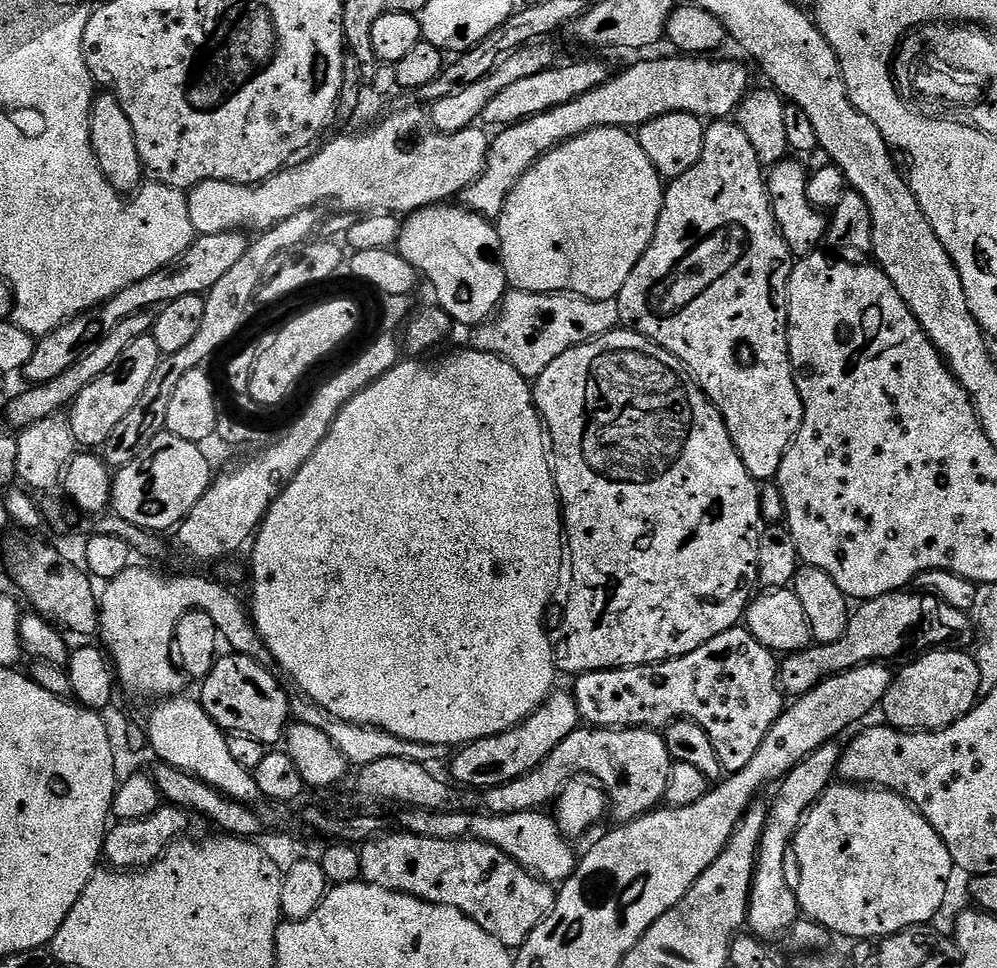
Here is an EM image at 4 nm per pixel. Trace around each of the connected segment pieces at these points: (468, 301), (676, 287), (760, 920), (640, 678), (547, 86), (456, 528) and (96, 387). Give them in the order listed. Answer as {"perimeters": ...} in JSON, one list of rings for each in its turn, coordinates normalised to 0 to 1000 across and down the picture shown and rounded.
{"perimeters":[[[[456,210],[432,211],[429,215],[420,215],[412,220],[401,237],[399,259],[403,267],[407,267],[407,271],[414,273],[424,288],[426,285],[433,292],[437,301],[436,313],[445,319],[454,333],[458,336],[480,337],[497,325],[506,303],[512,298],[502,271],[502,242],[498,232],[490,224],[481,223],[472,215],[456,215],[453,211]]],[[[722,122],[711,127],[706,133],[706,150],[704,163],[688,176],[688,180],[677,183],[667,193],[666,212],[660,225],[660,233],[656,238],[656,246],[644,262],[640,275],[632,279],[632,287],[628,287],[628,295],[624,295],[622,305],[618,307],[622,317],[623,336],[629,337],[633,342],[640,343],[648,350],[667,360],[686,375],[687,380],[694,385],[707,409],[713,413],[715,419],[724,428],[730,441],[732,452],[748,481],[748,486],[759,498],[777,497],[780,486],[784,481],[784,473],[788,465],[796,457],[800,444],[806,435],[806,420],[804,411],[800,407],[798,392],[794,385],[794,371],[790,365],[790,288],[794,282],[796,261],[778,231],[777,221],[774,219],[774,210],[771,207],[768,178],[764,173],[760,159],[756,159],[756,151],[748,144],[748,138],[733,123]]],[[[836,767],[820,771],[816,779],[804,783],[804,787],[800,787],[800,791],[796,791],[796,795],[792,795],[781,807],[782,819],[770,835],[770,851],[764,862],[762,883],[758,886],[758,902],[754,908],[754,923],[750,929],[748,955],[757,968],[782,967],[785,963],[787,966],[803,945],[802,933],[798,930],[798,919],[792,908],[792,877],[802,850],[840,801],[845,776],[844,770],[841,770]]],[[[746,647],[728,651],[724,655],[720,655],[720,659],[712,659],[712,663],[700,667],[700,671],[696,671],[687,678],[677,678],[674,682],[664,682],[660,686],[645,686],[635,690],[609,690],[603,694],[585,694],[584,697],[577,699],[576,707],[578,707],[576,718],[580,729],[580,738],[587,749],[596,752],[652,752],[666,754],[679,744],[694,744],[711,759],[712,764],[715,767],[716,775],[719,776],[719,783],[723,787],[725,796],[730,800],[743,798],[752,787],[752,783],[756,783],[756,779],[760,779],[760,775],[764,771],[764,762],[768,762],[768,758],[772,758],[772,750],[776,750],[776,746],[785,738],[788,730],[788,719],[782,710],[782,687],[779,675],[773,674],[768,667],[764,667],[764,663],[760,663],[760,659],[756,659],[754,654]]],[[[584,62],[580,66],[563,65],[557,70],[550,70],[544,76],[535,76],[532,81],[524,81],[516,85],[516,89],[508,89],[508,93],[499,96],[499,101],[491,104],[483,121],[484,127],[509,130],[521,128],[545,116],[550,116],[560,110],[568,110],[568,105],[576,105],[576,101],[584,101],[592,93],[606,87],[612,81],[612,73],[602,62]]],[[[468,362],[458,368],[449,368],[438,380],[432,380],[424,376],[424,371],[409,370],[404,374],[398,374],[383,390],[379,390],[367,403],[363,403],[339,428],[339,432],[331,440],[327,452],[315,465],[315,469],[299,486],[299,490],[285,504],[285,509],[271,523],[271,527],[265,533],[260,546],[252,559],[253,566],[253,591],[251,587],[251,599],[253,595],[253,624],[251,620],[251,635],[257,647],[257,654],[261,656],[268,677],[277,681],[276,689],[286,694],[299,710],[304,718],[325,736],[337,740],[340,744],[346,744],[352,748],[365,748],[369,752],[381,752],[385,756],[395,758],[404,764],[419,767],[420,769],[448,769],[450,771],[464,771],[474,769],[477,764],[491,762],[520,750],[536,733],[546,728],[547,723],[554,718],[559,710],[558,698],[558,670],[555,658],[550,658],[546,650],[546,635],[554,624],[554,615],[562,603],[562,590],[568,587],[568,551],[566,549],[566,534],[562,523],[562,512],[558,508],[558,489],[555,476],[552,474],[552,459],[548,454],[548,439],[542,432],[542,426],[538,423],[538,413],[534,409],[535,398],[512,374],[508,374],[504,368],[496,368],[490,364],[478,364]]],[[[151,345],[138,349],[138,353],[132,354],[123,364],[122,370],[118,370],[118,374],[114,374],[114,378],[110,378],[110,382],[102,386],[102,390],[94,390],[94,395],[90,395],[90,399],[86,399],[82,407],[78,407],[66,433],[81,464],[103,464],[114,440],[118,440],[118,436],[122,436],[122,432],[126,432],[126,428],[130,428],[130,424],[138,419],[138,411],[146,407],[146,399],[150,399],[150,390],[154,390],[154,382],[158,382],[161,371],[158,353],[154,353]]]]}

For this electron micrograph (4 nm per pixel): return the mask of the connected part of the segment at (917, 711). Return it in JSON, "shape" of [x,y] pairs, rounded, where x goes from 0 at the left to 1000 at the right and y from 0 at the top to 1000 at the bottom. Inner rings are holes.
{"shape":[[[931,674],[896,697],[895,707],[887,718],[885,737],[894,751],[903,752],[906,756],[940,756],[942,752],[961,746],[961,742],[969,739],[984,719],[983,693],[978,677],[971,675],[970,678],[967,674]]]}

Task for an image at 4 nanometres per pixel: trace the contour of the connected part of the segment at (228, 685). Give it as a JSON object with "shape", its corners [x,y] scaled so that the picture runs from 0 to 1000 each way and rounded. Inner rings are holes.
{"shape":[[[248,676],[222,677],[211,696],[200,708],[199,724],[226,758],[247,758],[267,771],[277,771],[286,763],[293,740],[289,715],[273,699],[274,691],[258,679]]]}

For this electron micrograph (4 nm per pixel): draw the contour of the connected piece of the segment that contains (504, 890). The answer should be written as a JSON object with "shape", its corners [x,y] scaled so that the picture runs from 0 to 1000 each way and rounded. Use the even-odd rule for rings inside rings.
{"shape":[[[396,858],[376,864],[374,868],[367,868],[360,873],[363,890],[361,904],[365,912],[383,915],[392,921],[406,921],[432,934],[455,936],[455,940],[463,940],[463,944],[479,952],[479,957],[483,957],[487,965],[499,969],[499,973],[504,973],[511,981],[521,981],[558,934],[555,914],[548,909],[541,909],[520,890],[516,890],[516,886],[495,874],[484,872],[482,868],[423,866],[414,860]]]}

